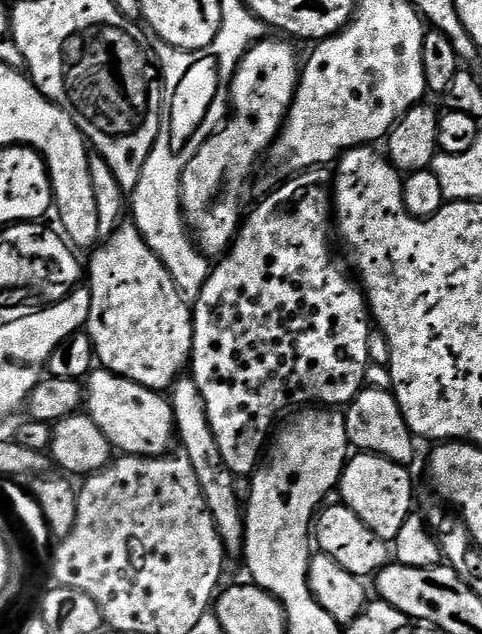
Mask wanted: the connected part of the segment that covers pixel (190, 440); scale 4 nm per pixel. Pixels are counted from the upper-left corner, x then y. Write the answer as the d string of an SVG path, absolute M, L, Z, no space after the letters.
M179 378L168 399L174 408L174 426L181 451L192 462L192 470L196 470L196 479L200 481L200 490L204 494L204 502L208 502L208 510L212 520L216 522L216 530L220 534L222 544L227 553L241 553L245 546L246 513L244 500L238 497L238 484L234 472L228 470L224 462L224 454L220 454L220 446L216 442L216 434L212 434L212 426L208 422L208 414L204 406L204 398L194 379Z

